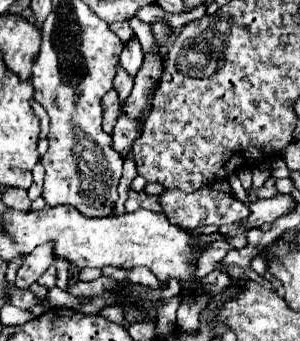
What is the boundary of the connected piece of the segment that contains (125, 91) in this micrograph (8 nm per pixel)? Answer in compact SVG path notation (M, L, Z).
M117 66L117 76L115 76L115 88L117 88L117 92L119 92L119 100L121 100L121 104L127 100L127 96L129 96L129 92L131 92L131 88L133 88L133 80L131 80L131 76L127 76L127 72L123 72L123 68L119 68Z

